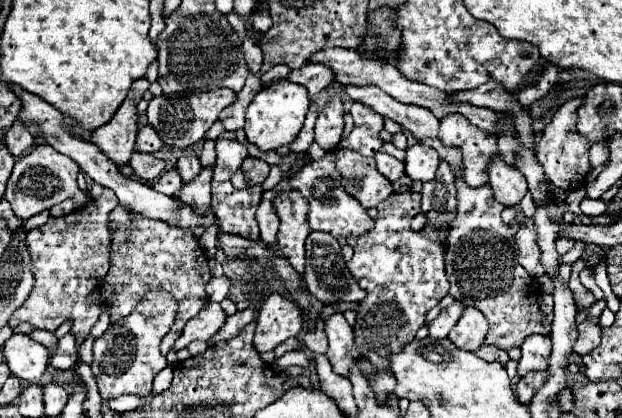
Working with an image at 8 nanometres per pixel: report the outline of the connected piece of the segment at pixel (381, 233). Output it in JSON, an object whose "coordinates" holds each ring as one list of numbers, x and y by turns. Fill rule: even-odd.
{"coordinates":[[404,191,404,193,392,193,388,195,378,207,378,219,376,227,364,237,356,239,354,257,346,263,348,271,360,285,360,289,366,291,366,297,358,301,356,309,356,325,354,325,354,347,360,359,368,359,374,369,390,371,388,357,392,353,398,353,398,349,404,349,408,341,416,337,416,331,424,327,426,313,440,303,442,297,448,295,448,281,444,273,445,247,438,241,439,230,429,224,419,232,410,229,410,219,420,213,420,193,416,191]]}

